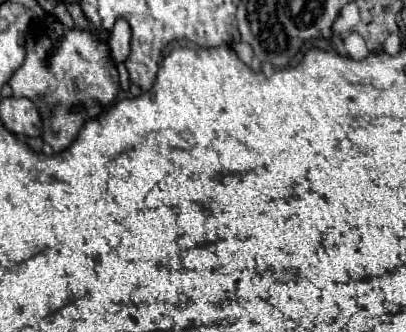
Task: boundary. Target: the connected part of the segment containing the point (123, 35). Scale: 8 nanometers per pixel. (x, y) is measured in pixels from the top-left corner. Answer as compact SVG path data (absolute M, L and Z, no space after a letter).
M121 17L115 21L115 27L111 31L109 47L111 47L111 57L115 63L121 63L129 55L129 43L131 43L131 27L129 23Z

